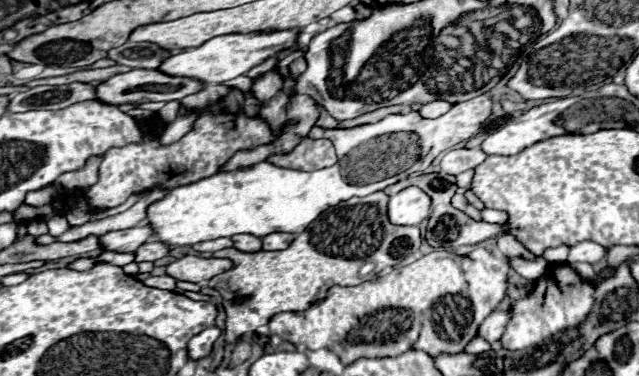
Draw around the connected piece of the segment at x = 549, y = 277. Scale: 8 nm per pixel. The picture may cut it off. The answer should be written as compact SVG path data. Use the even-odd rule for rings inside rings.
M548 265L546 273L536 281L536 287L532 291L530 297L526 299L518 299L516 303L512 303L512 313L514 317L510 319L504 335L502 335L502 345L508 351L520 351L520 349L528 349L538 345L540 341L544 341L546 337L568 329L568 327L576 327L580 325L586 315L590 313L590 307L594 303L594 287L592 283L584 281L576 271L572 271L568 265Z

